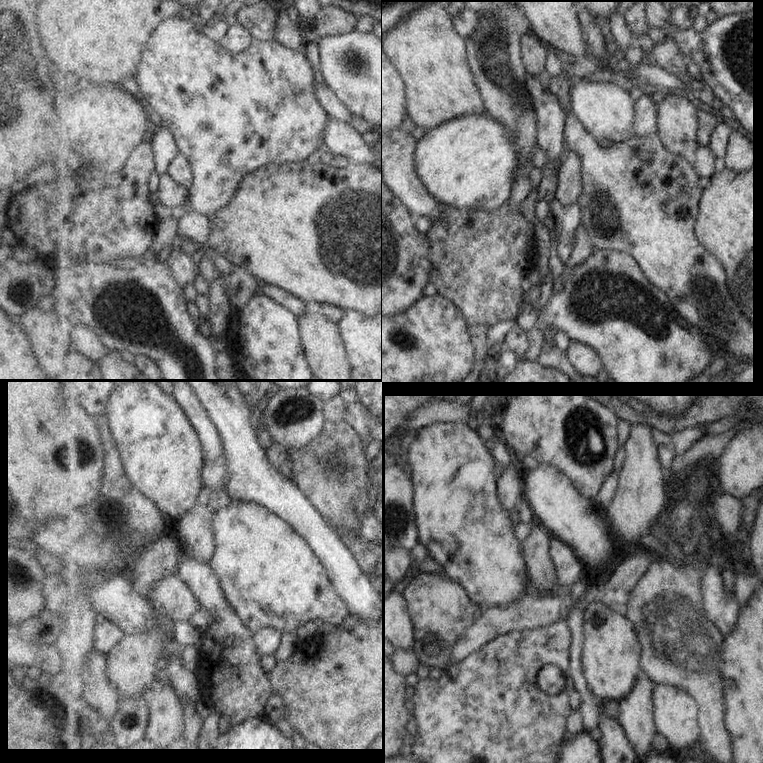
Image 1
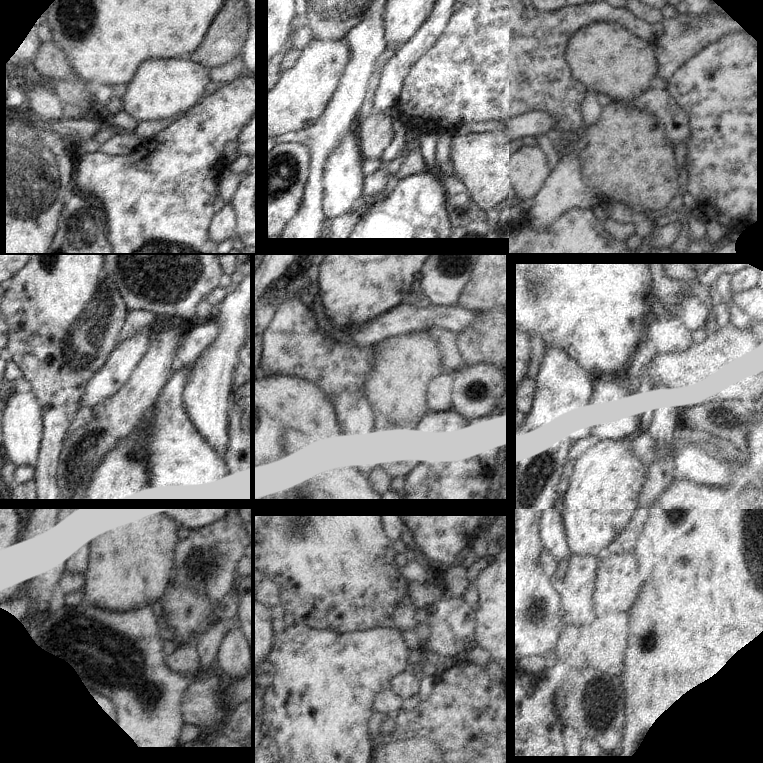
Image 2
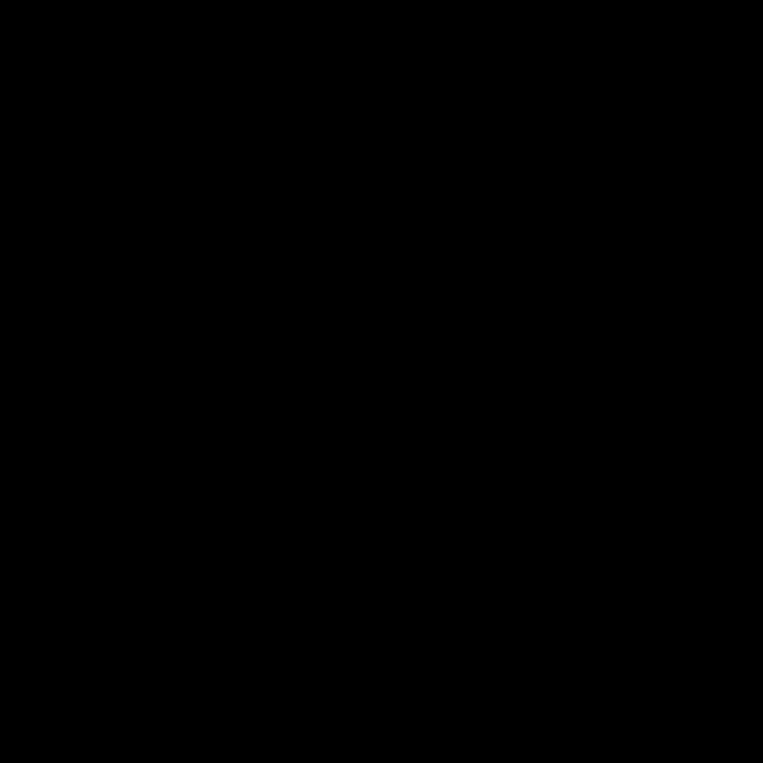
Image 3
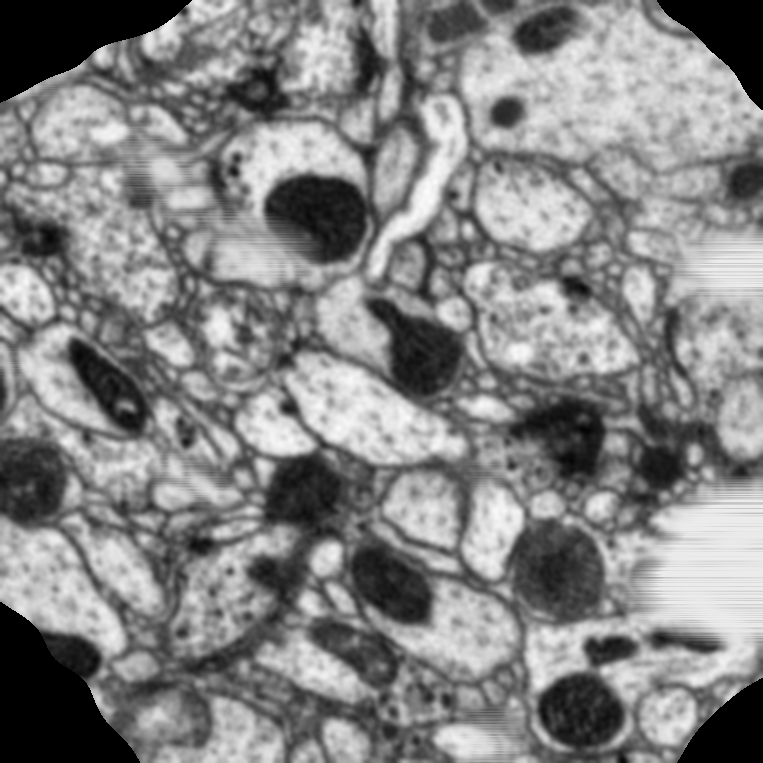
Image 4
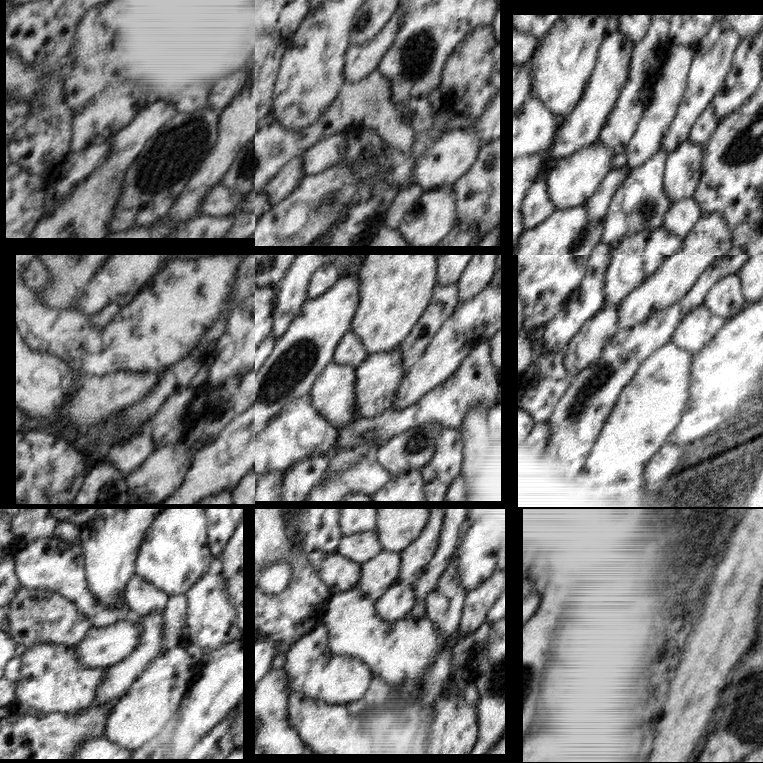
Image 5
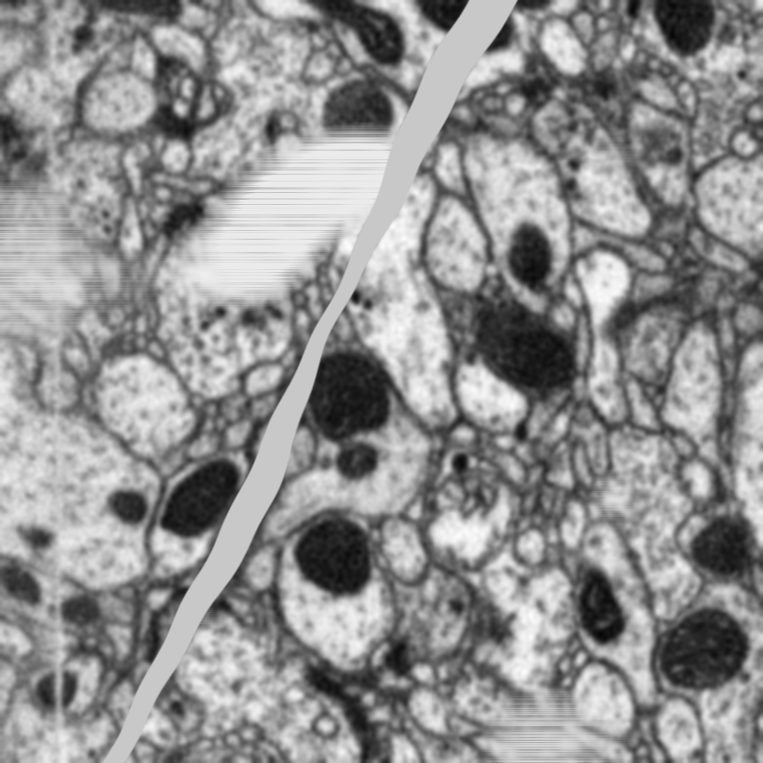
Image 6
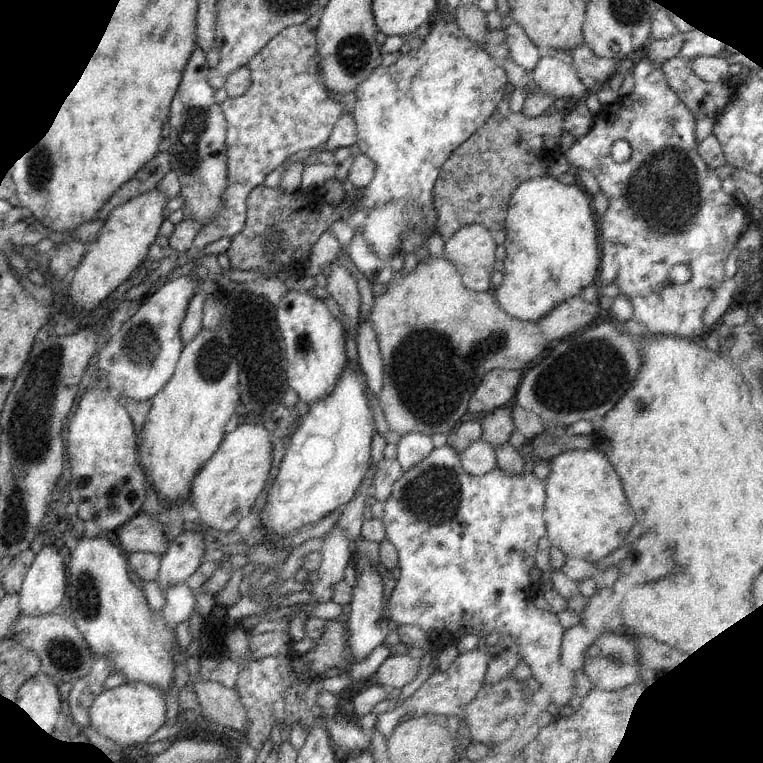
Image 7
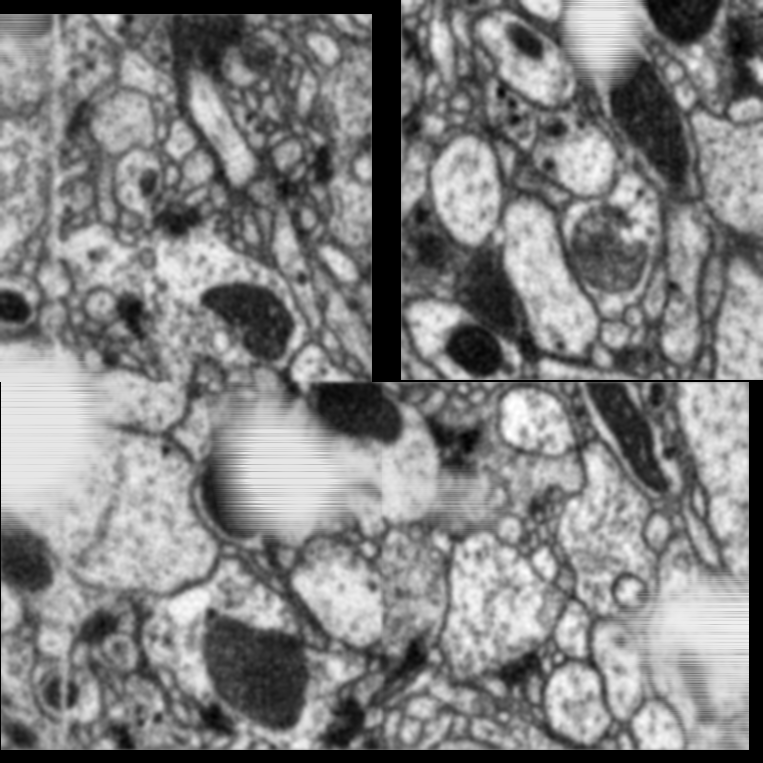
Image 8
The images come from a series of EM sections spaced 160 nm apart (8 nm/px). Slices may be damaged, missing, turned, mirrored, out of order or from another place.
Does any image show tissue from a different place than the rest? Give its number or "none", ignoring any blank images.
5

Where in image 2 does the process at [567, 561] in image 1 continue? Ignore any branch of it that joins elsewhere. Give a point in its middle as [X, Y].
[385, 95]

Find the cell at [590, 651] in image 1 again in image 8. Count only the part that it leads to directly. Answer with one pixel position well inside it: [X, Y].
[575, 701]

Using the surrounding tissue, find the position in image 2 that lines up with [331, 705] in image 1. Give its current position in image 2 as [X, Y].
[644, 159]

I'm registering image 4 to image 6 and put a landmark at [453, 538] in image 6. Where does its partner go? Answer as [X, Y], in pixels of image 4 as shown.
[236, 307]

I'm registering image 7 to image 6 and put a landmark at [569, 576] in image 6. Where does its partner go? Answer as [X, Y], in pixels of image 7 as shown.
[350, 124]

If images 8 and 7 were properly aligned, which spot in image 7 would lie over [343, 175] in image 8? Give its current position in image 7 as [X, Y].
[275, 575]

